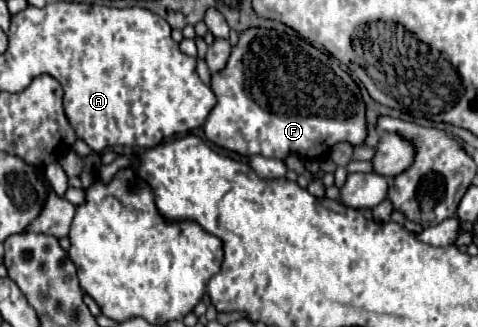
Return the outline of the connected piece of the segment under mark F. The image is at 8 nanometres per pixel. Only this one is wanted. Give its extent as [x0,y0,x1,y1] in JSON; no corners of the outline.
[204,29,366,159]

